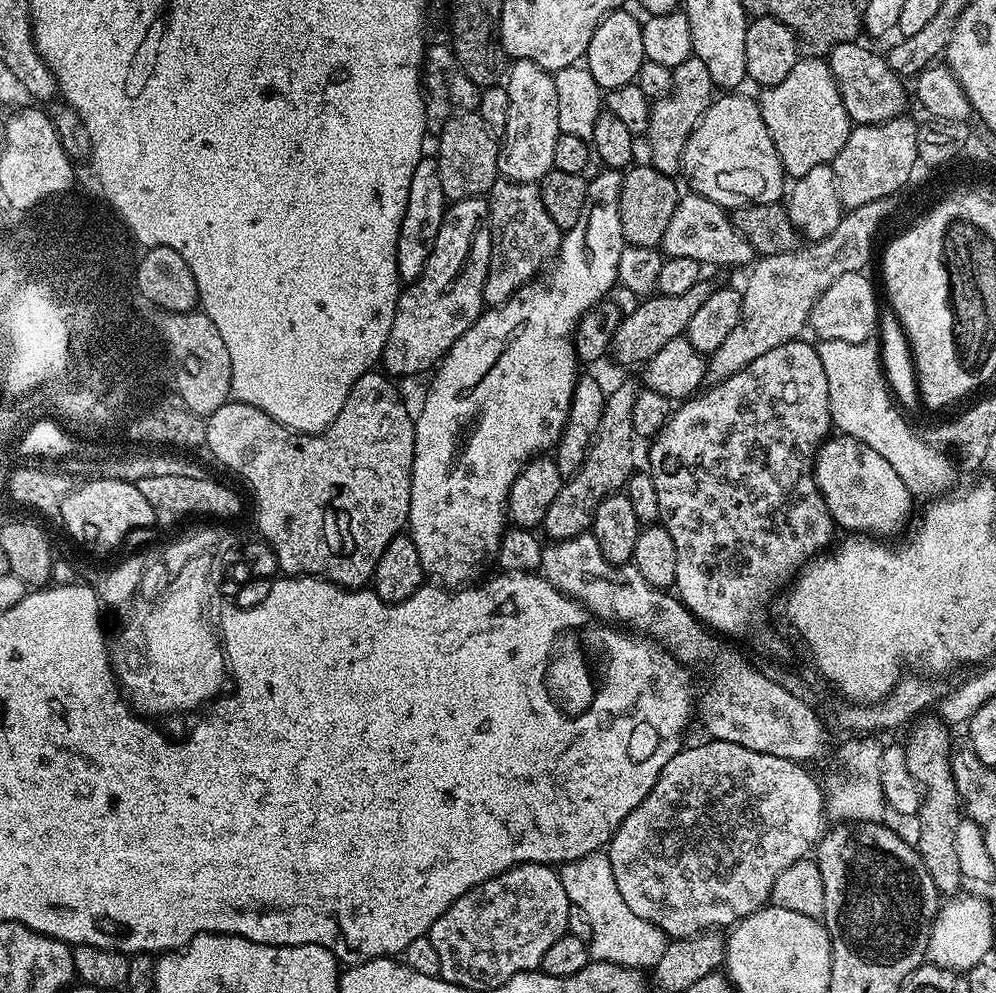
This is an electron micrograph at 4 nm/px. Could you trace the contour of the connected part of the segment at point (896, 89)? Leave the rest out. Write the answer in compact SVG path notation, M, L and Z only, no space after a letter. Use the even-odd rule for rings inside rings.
M857 41L839 43L829 52L828 61L835 82L842 94L843 106L852 122L862 125L876 125L903 115L910 96L904 88L905 81L889 66L887 59L878 55Z

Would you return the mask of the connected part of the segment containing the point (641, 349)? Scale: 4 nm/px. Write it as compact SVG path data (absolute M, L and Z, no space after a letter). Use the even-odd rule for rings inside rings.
M701 282L690 286L690 290L686 290L686 294L670 294L669 296L653 294L641 299L637 303L640 305L629 316L627 313L621 319L618 330L612 339L611 359L616 359L620 364L643 366L648 363L650 358L654 358L654 354L658 354L658 350L662 350L662 346L666 346L666 342L670 342L670 338L685 335L690 326L690 318L694 318L698 306L702 306L702 302L706 302L710 291L709 285L706 286L706 284Z

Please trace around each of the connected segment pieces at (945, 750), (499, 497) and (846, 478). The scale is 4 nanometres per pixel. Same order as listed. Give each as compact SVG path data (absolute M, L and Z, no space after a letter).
M939 715L923 716L907 729L908 741L903 741L902 744L906 766L913 778L920 783L922 793L918 813L920 841L915 841L914 847L919 852L930 878L934 878L934 886L940 891L941 897L951 898L966 884L962 866L958 862L958 826L962 819L962 807L958 789L951 776L954 743L952 744L952 736L948 733L951 732L949 725L945 724Z
M604 168L596 177L588 180L588 193L586 194L586 206L582 218L574 222L572 228L563 233L560 241L559 253L551 265L552 277L548 284L533 282L525 284L511 300L499 306L489 307L480 313L480 317L472 323L470 330L450 346L450 350L444 355L435 369L436 377L432 380L432 385L428 388L428 393L424 396L424 405L420 408L420 416L415 417L414 423L416 433L414 434L414 466L412 467L412 481L410 482L410 514L406 525L407 535L412 537L414 546L418 546L418 558L422 558L425 573L432 572L437 581L448 586L464 586L469 582L485 575L484 567L488 560L495 561L500 551L500 543L506 531L506 521L508 520L508 492L514 486L514 482L520 477L520 471L529 460L537 454L547 453L555 449L556 443L560 441L560 436L564 433L564 427L568 421L568 411L570 402L574 394L574 386L578 379L576 364L576 345L574 343L574 333L577 323L593 308L601 303L604 296L618 284L618 258L624 249L624 235L622 234L622 218L620 217L620 187L624 181L623 175L617 169Z
M833 435L820 446L815 474L816 484L837 529L873 538L892 538L888 536L896 536L903 530L912 512L914 497L906 482L898 478L898 473L886 458L882 458L882 454L878 454L878 450L870 450L870 446L852 436Z

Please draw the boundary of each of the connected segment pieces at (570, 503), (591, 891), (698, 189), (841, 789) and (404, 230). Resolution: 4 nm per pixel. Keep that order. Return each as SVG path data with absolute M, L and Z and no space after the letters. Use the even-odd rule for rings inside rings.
M620 384L613 392L611 389L607 393L602 422L596 431L596 439L592 442L588 457L584 459L584 467L565 479L564 485L558 490L558 498L554 498L554 502L550 502L546 510L542 532L545 537L548 535L549 541L569 540L589 531L601 502L613 492L621 491L632 477L632 459L636 456L638 437L630 422L630 412L634 410L637 391L637 385Z
M601 850L590 854L586 858L580 858L569 864L561 864L558 868L562 890L566 890L568 901L573 909L580 908L588 921L590 929L590 956L593 961L601 960L607 964L617 964L623 968L639 968L652 970L670 943L670 937L658 926L646 922L646 918L638 918L630 906L626 906L626 898L618 891L618 882L614 882L614 870L610 866L610 858L607 851Z
M720 94L713 99L706 114L690 134L685 144L682 175L688 179L688 188L700 196L710 198L710 202L721 204L726 210L741 208L744 204L775 204L785 195L786 173L778 158L778 150L762 122L760 105L755 99L740 94Z
M856 734L840 749L836 756L841 760L840 773L826 784L826 812L833 821L851 822L853 820L870 820L880 822L885 819L886 805L882 786L880 785L880 759L885 745L879 744L872 734Z
M432 154L421 156L418 166L414 166L414 178L410 178L410 198L406 202L406 214L398 234L398 274L401 281L415 282L426 270L426 262L434 250L438 230L446 211L446 201L442 190L442 178L438 178L436 157Z

